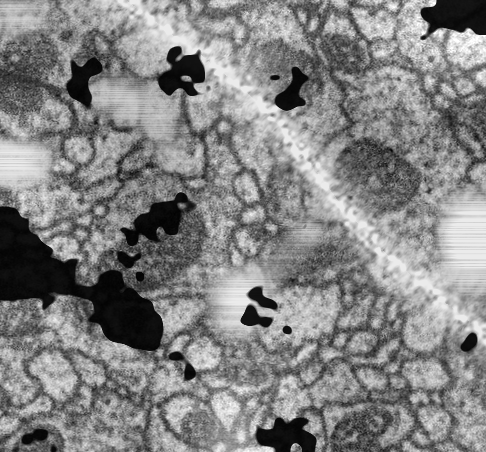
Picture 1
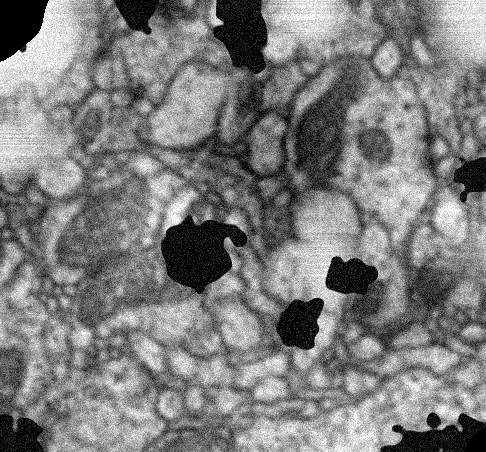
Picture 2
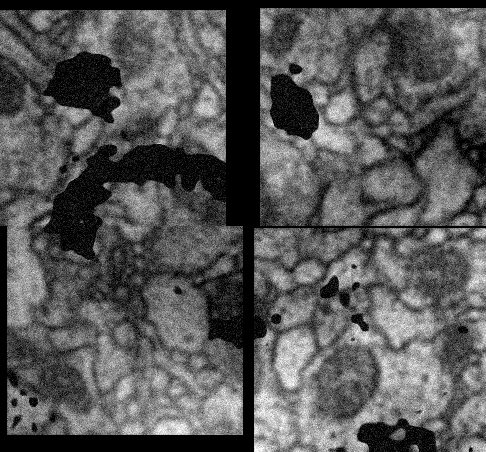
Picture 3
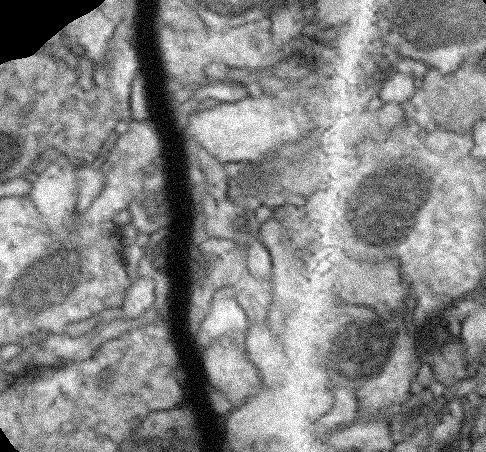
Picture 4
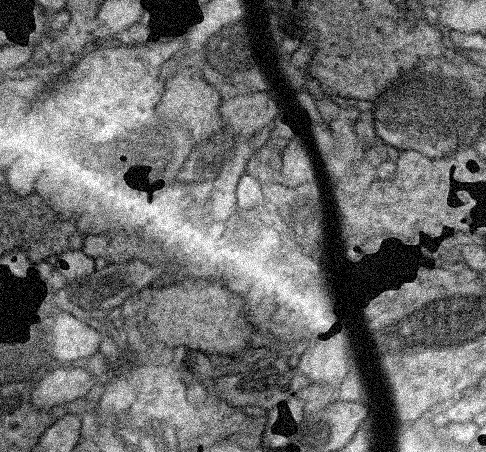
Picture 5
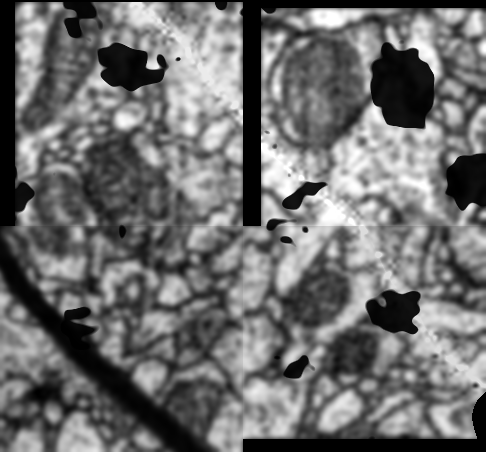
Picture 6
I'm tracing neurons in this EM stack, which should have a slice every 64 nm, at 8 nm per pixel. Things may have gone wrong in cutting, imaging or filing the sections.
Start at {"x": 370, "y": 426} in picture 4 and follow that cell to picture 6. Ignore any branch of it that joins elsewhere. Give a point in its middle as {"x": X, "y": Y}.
{"x": 392, "y": 150}

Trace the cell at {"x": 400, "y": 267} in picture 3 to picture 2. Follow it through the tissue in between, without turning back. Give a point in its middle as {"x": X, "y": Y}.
{"x": 285, "y": 266}

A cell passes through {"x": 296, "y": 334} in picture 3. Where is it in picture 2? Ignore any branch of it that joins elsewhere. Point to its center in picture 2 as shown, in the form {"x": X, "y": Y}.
{"x": 264, "y": 154}

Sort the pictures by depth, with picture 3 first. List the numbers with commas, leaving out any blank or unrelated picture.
3, 1, 4, 5, 6, 2

